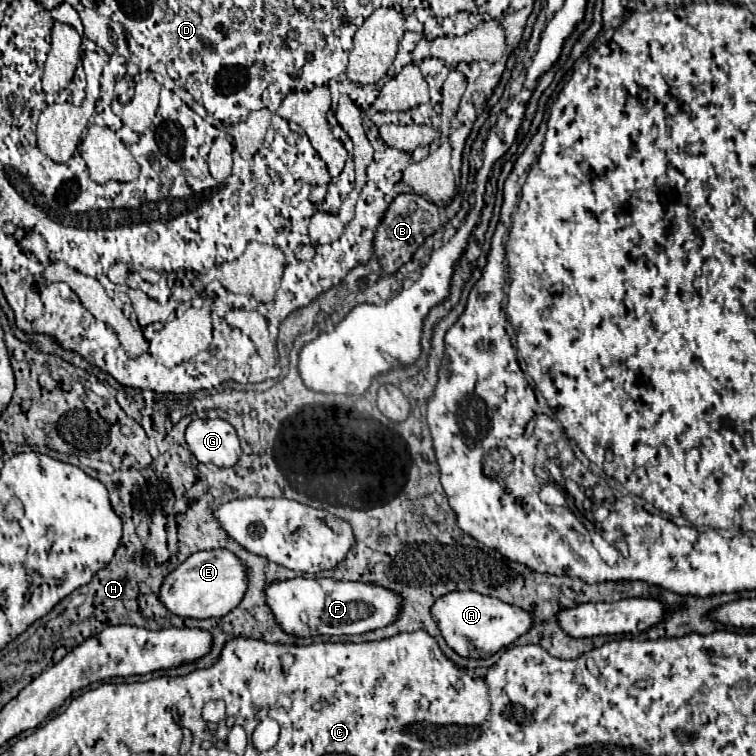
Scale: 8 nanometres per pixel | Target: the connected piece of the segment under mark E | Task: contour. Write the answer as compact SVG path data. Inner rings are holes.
M227 549L197 551L177 569L173 569L161 583L159 601L179 617L209 619L223 617L235 609L245 595L245 565Z

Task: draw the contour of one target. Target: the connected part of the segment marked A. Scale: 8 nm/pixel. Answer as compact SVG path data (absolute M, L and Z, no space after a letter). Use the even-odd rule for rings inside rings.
M451 591L441 595L431 607L433 619L437 619L437 627L445 639L445 643L461 657L483 659L495 655L499 649L511 645L517 637L529 631L533 619L523 609L515 605L503 603L495 597L481 595L475 591Z

